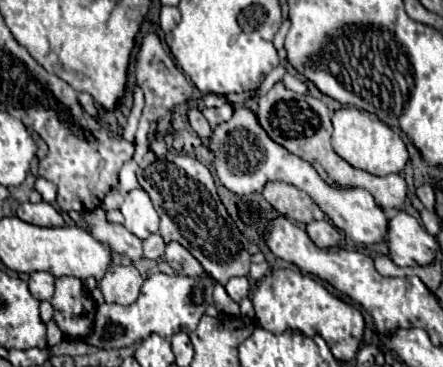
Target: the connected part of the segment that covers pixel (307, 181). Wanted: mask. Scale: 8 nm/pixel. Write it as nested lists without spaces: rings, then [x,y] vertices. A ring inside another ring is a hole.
[[[240,107],[234,111],[232,119],[228,123],[220,123],[212,131],[210,137],[210,153],[214,155],[214,169],[218,173],[218,179],[226,189],[230,189],[236,195],[250,195],[260,193],[268,181],[284,181],[294,185],[296,189],[304,191],[336,225],[336,229],[350,235],[356,243],[376,243],[386,239],[386,227],[388,217],[386,213],[374,203],[374,197],[364,189],[338,189],[328,185],[316,169],[296,155],[292,155],[288,149],[280,147],[276,141],[268,137],[268,133],[260,127],[256,113],[248,107]]]

